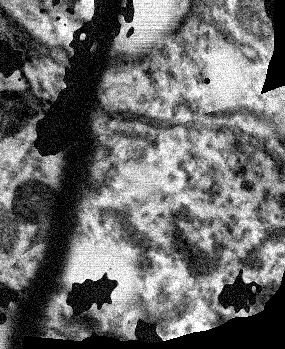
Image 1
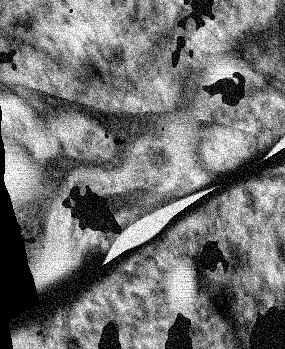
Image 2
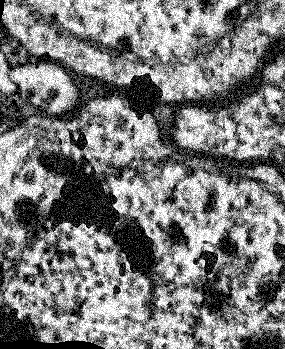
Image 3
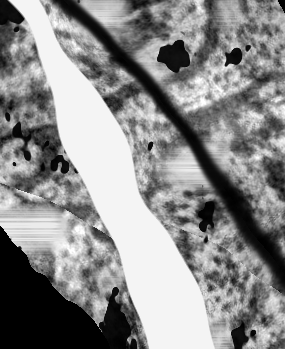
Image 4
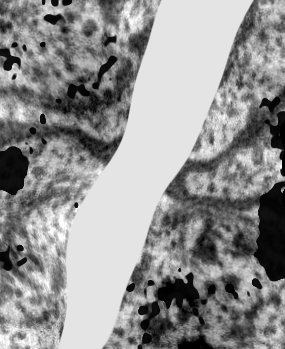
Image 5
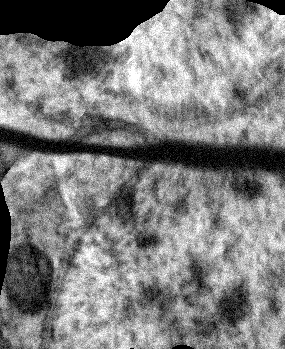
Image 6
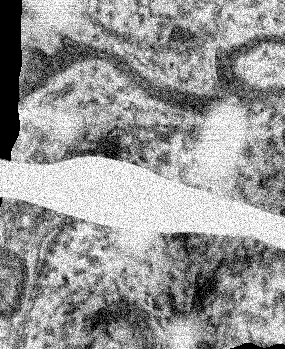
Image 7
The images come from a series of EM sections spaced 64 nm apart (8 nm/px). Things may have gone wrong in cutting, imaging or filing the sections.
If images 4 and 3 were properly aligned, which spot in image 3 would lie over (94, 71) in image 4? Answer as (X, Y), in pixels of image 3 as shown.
(118, 55)

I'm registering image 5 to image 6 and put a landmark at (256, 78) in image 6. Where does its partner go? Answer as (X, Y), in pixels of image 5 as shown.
(133, 53)

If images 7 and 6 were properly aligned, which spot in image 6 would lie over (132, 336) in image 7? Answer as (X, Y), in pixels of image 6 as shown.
(158, 329)

